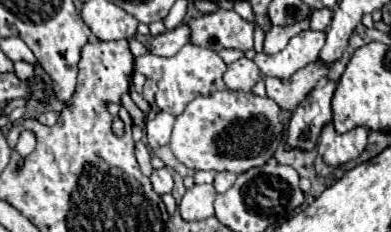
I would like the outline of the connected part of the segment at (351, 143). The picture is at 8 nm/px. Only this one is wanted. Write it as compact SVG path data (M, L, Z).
M325 125L317 143L317 151L323 157L323 161L331 167L339 167L351 159L357 159L367 145L367 129L357 127L349 133L339 135L333 125Z

